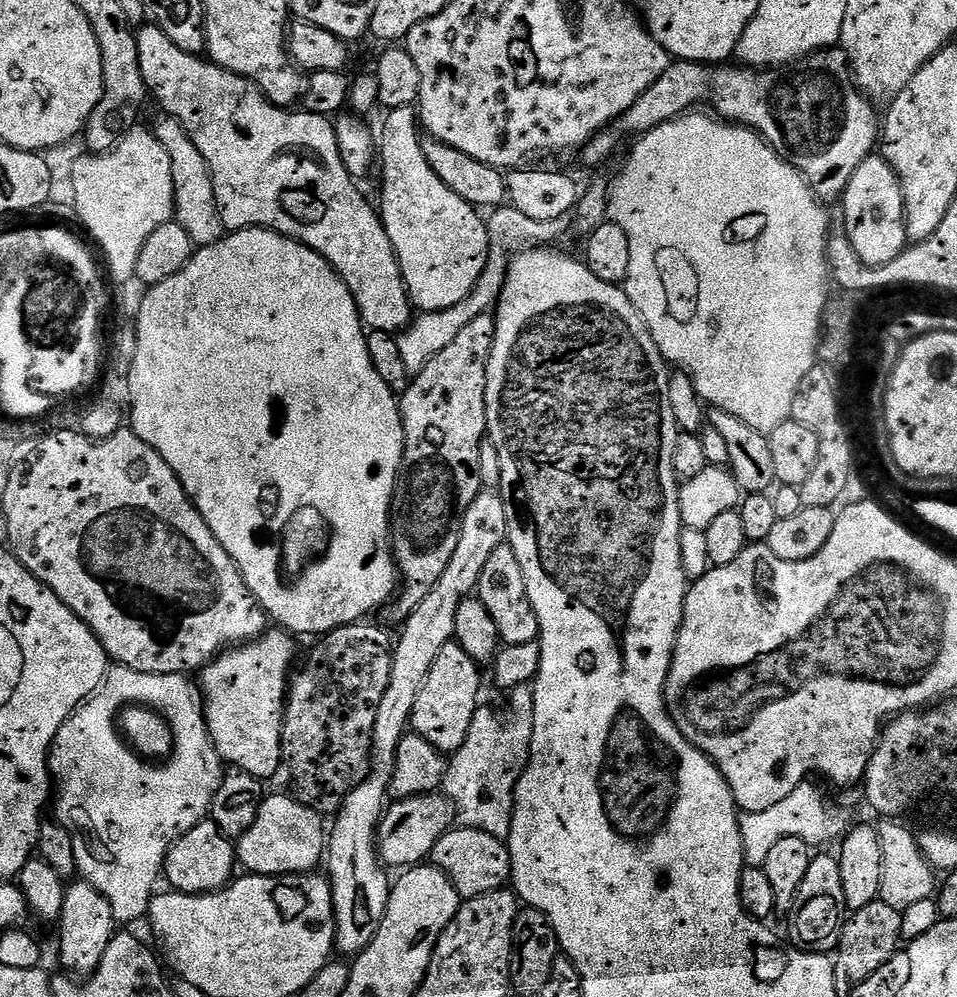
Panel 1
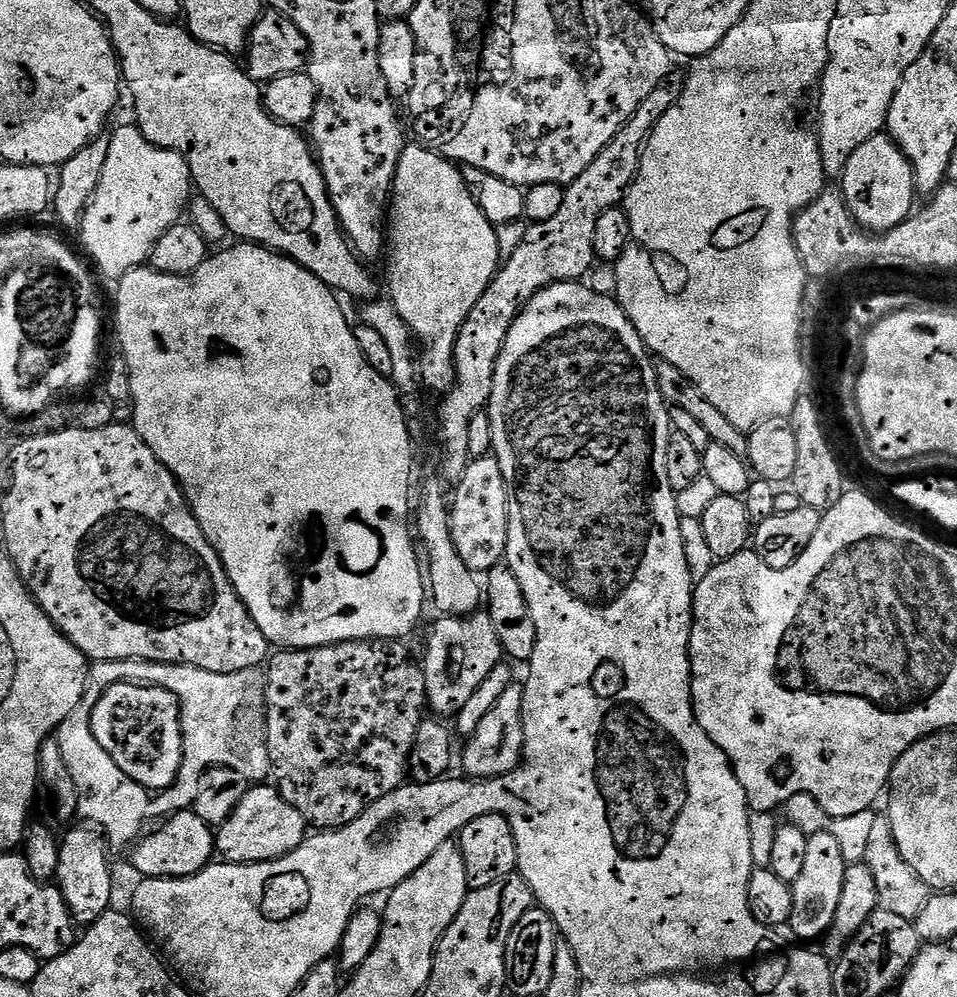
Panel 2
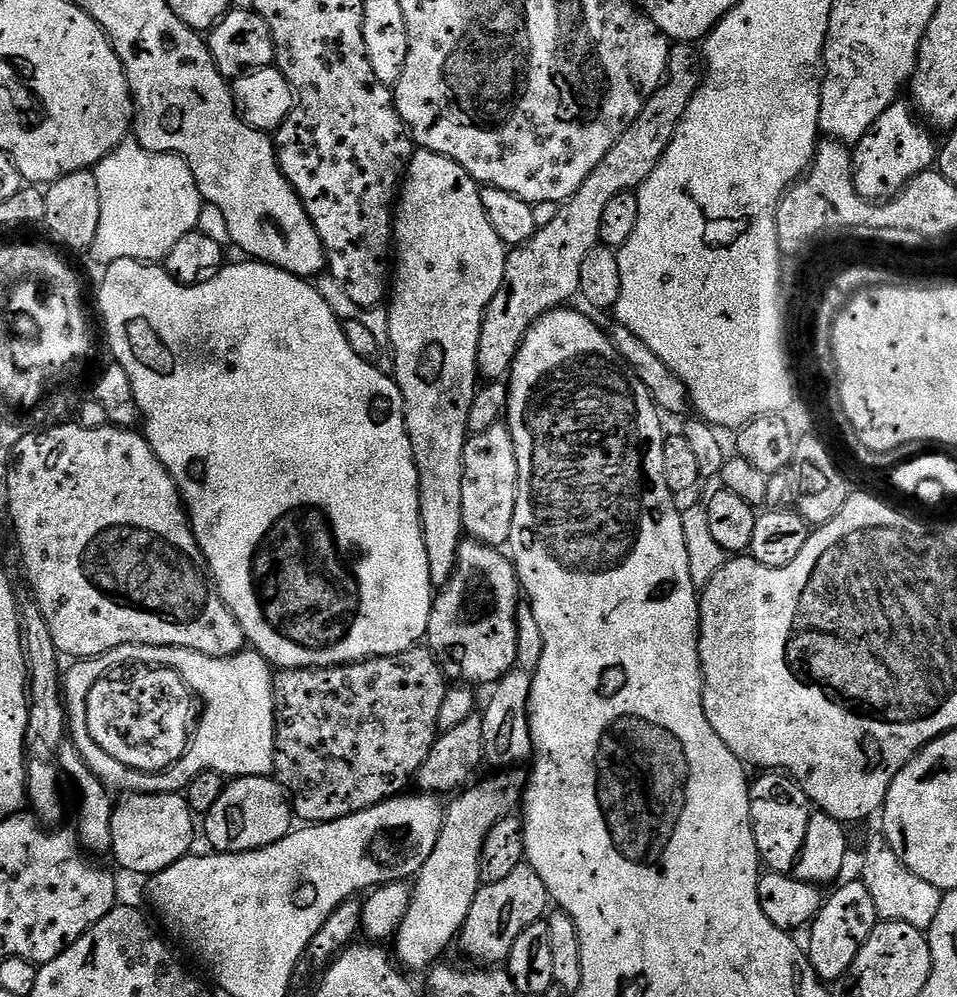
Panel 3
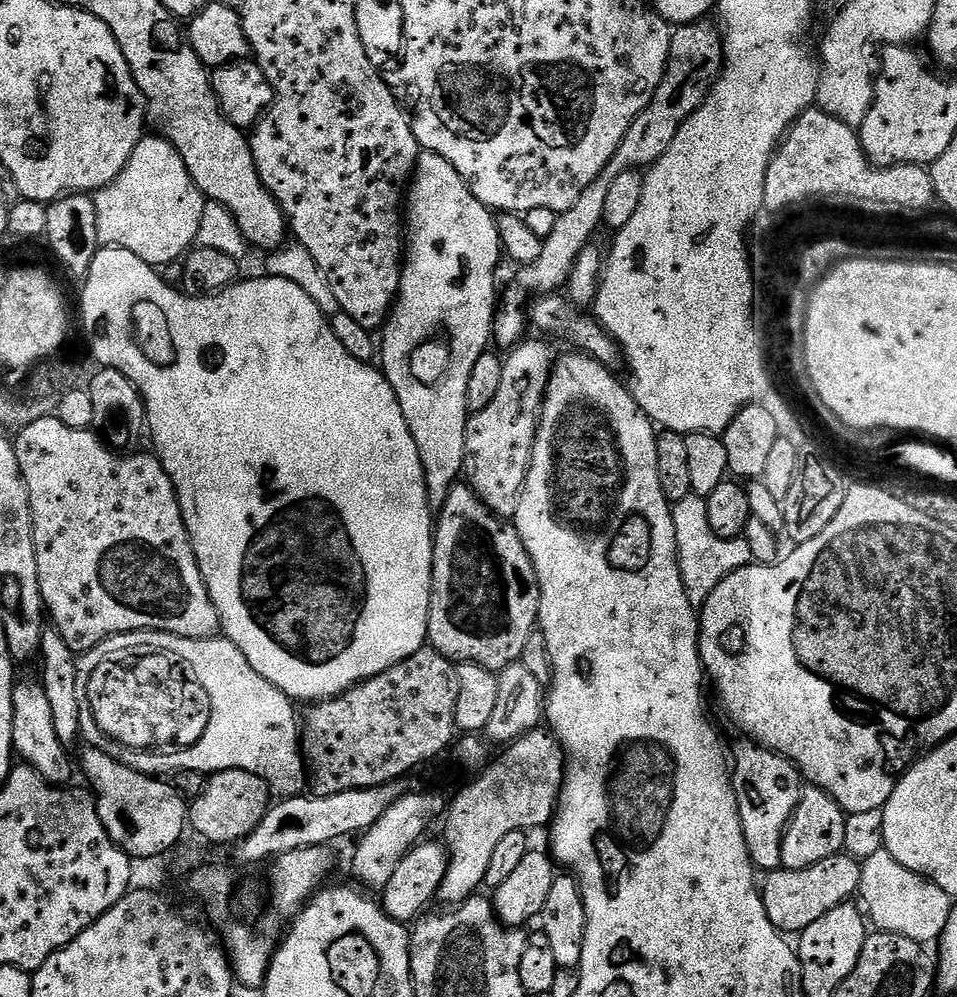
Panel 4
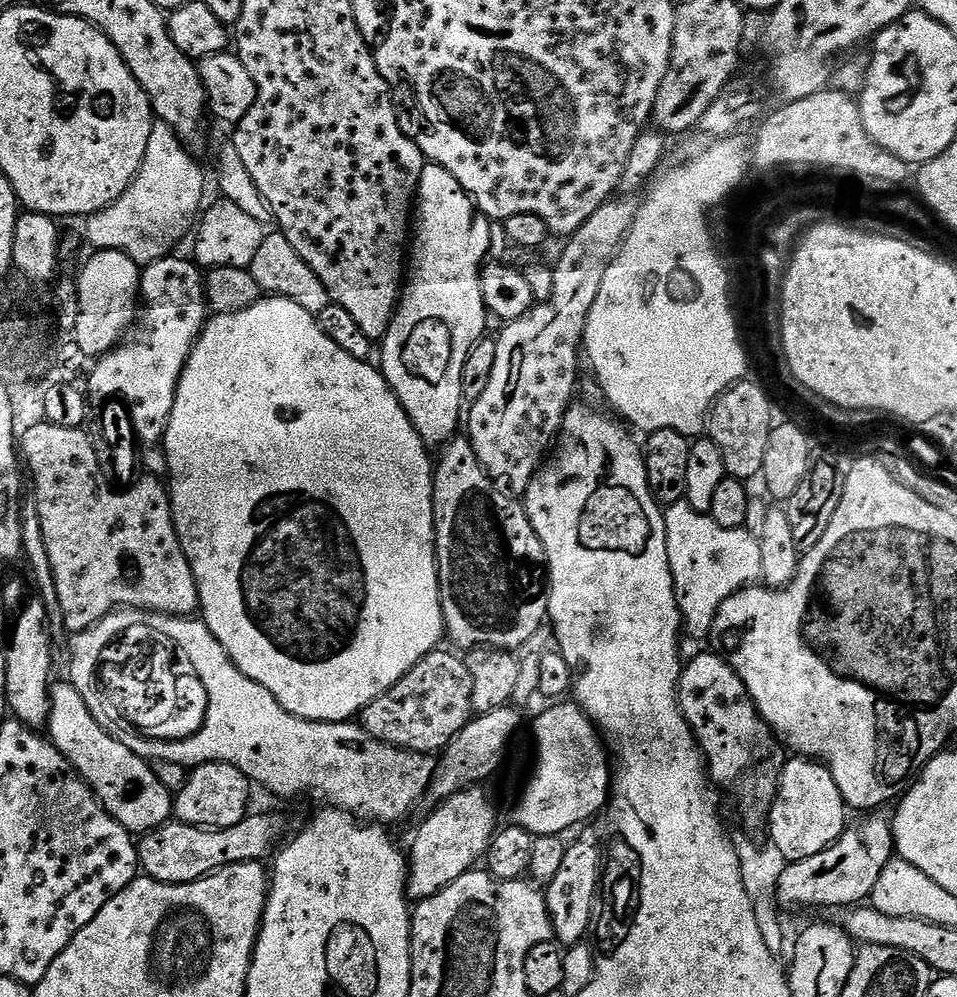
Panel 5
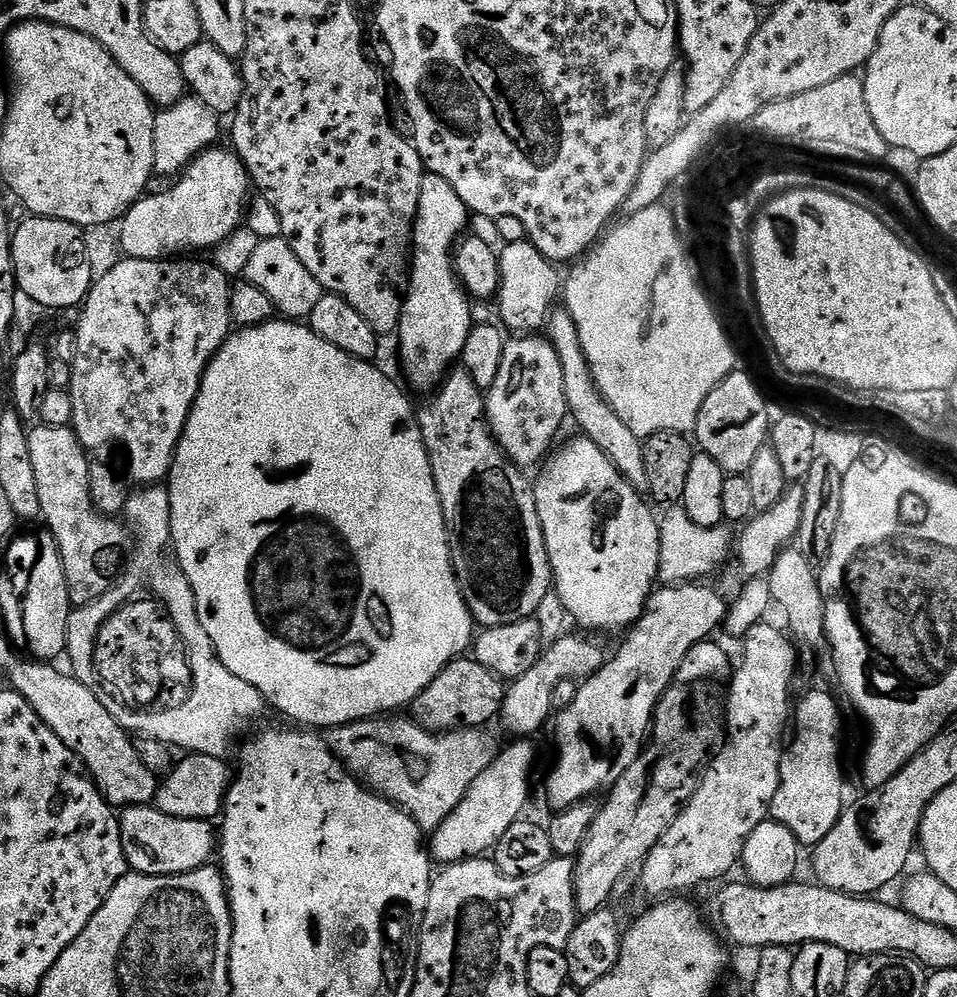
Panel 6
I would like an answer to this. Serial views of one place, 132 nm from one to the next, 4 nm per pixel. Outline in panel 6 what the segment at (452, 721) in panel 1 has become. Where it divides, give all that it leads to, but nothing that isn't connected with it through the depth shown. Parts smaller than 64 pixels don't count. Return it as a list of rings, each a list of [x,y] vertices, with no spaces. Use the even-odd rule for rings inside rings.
[[[463,366],[449,371],[436,394],[424,409],[419,409],[418,419],[434,482],[438,486],[438,498],[442,502],[450,558],[462,598],[473,621],[481,629],[510,626],[514,622],[533,619],[546,594],[554,588],[552,563],[546,550],[542,522],[538,518],[533,485],[524,481],[525,473],[513,465],[492,437],[484,415],[485,393]]]

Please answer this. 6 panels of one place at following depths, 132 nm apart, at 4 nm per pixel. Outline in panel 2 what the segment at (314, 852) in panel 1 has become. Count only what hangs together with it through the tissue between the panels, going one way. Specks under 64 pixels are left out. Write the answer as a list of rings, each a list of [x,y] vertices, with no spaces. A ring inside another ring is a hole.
[[[252,787],[247,789],[242,802],[234,810],[234,814],[230,814],[228,821],[219,825],[218,831],[215,833],[216,852],[224,855],[221,857],[229,864],[261,864],[267,860],[277,860],[290,854],[306,838],[306,831],[304,832],[306,821],[302,818],[302,814],[298,814],[298,810],[294,806],[290,806],[290,802],[286,802],[286,798],[282,798],[282,794],[276,787]]]

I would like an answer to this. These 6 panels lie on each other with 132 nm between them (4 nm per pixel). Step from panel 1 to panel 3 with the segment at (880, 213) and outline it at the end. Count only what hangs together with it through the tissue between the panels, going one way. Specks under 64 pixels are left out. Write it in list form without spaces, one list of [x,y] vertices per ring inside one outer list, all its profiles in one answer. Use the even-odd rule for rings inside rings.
[[[907,103],[904,104],[891,104],[882,118],[878,118],[878,122],[874,122],[868,133],[854,145],[852,181],[856,193],[862,198],[873,202],[891,200],[919,172],[929,171],[937,163],[938,144],[932,141],[933,133],[921,123],[917,113]]]

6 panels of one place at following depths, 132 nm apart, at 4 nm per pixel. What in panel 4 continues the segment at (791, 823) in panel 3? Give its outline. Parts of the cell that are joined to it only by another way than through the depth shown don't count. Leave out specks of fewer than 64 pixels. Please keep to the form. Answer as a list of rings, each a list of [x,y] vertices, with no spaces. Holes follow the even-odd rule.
[[[755,742],[744,743],[748,744],[740,744],[730,752],[732,785],[738,798],[738,814],[742,834],[746,838],[746,850],[753,865],[761,873],[767,874],[780,868],[784,831],[800,801],[802,777],[800,769],[791,760],[777,756],[769,748]]]

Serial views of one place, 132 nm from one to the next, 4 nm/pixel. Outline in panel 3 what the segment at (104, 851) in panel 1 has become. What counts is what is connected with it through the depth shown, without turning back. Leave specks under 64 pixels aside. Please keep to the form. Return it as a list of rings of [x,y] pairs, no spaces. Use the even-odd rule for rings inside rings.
[[[118,646],[101,656],[76,660],[69,663],[62,676],[62,695],[64,707],[68,709],[68,732],[71,743],[78,746],[84,756],[86,766],[98,774],[105,785],[117,784],[121,793],[138,792],[174,792],[183,793],[203,772],[219,772],[238,776],[272,776],[276,770],[276,707],[272,678],[273,665],[254,650],[245,650],[227,656],[214,658],[198,654],[198,650],[189,648],[171,648],[170,646]],[[123,664],[144,664],[149,669],[177,669],[181,678],[197,697],[204,699],[204,713],[200,716],[200,725],[195,725],[190,747],[171,768],[162,774],[126,774],[122,762],[106,754],[98,743],[94,742],[87,729],[87,696],[92,684],[107,677],[111,668],[120,668]]]

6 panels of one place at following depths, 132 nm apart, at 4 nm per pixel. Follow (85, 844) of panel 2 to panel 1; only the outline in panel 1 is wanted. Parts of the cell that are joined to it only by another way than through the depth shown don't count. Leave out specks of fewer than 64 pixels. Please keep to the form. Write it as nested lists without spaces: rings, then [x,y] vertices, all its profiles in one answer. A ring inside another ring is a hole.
[[[72,882],[65,887],[62,914],[58,921],[60,927],[60,964],[65,973],[76,978],[87,978],[102,962],[102,954],[106,954],[106,946],[110,946],[112,937],[118,931],[118,922],[114,918],[114,910],[94,886],[83,882]]]

